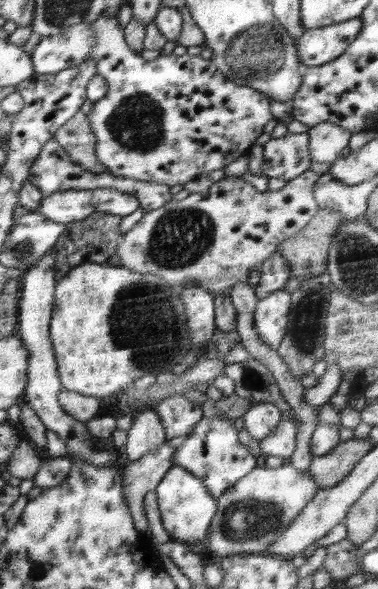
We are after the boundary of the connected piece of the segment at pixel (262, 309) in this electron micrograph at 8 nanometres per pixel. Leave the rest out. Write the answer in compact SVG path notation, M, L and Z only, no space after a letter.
M283 289L277 290L265 298L261 298L254 314L254 327L259 333L260 341L271 348L279 348L286 336L287 315L290 315L293 305L292 294Z

